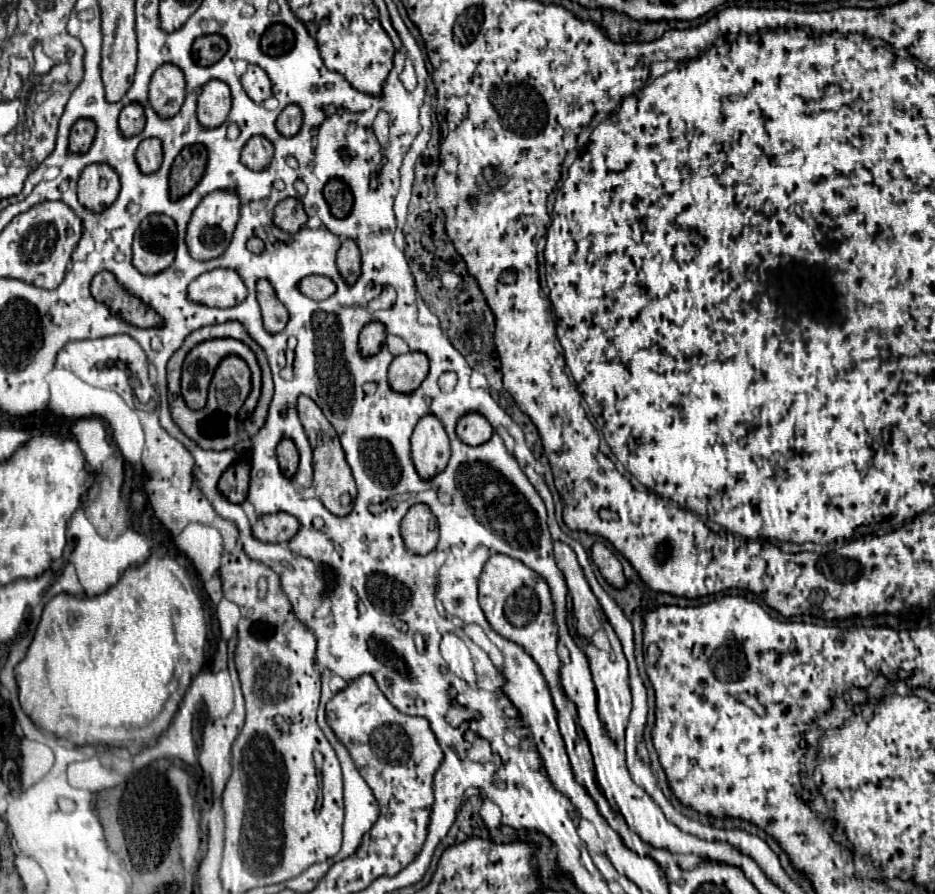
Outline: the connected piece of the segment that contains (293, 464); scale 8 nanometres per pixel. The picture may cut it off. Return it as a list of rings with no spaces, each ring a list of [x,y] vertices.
[[[282,439],[278,445],[278,463],[284,477],[292,479],[298,471],[298,449],[290,439]]]

